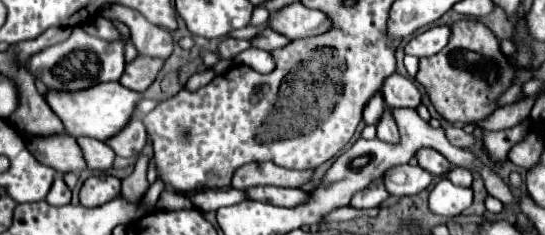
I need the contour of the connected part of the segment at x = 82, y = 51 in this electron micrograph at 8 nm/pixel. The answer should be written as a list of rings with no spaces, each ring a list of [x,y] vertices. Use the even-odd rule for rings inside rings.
[[[119,23],[119,35],[121,39],[113,41],[113,43],[105,43],[103,39],[91,37],[89,33],[85,33],[81,27],[75,27],[71,37],[63,43],[57,43],[53,47],[43,49],[41,53],[33,55],[27,63],[27,69],[35,75],[35,77],[43,77],[41,81],[49,87],[49,89],[67,89],[67,91],[79,91],[85,87],[93,87],[97,83],[103,81],[119,81],[123,67],[125,67],[125,57],[123,57],[123,47],[129,41],[129,29]]]

